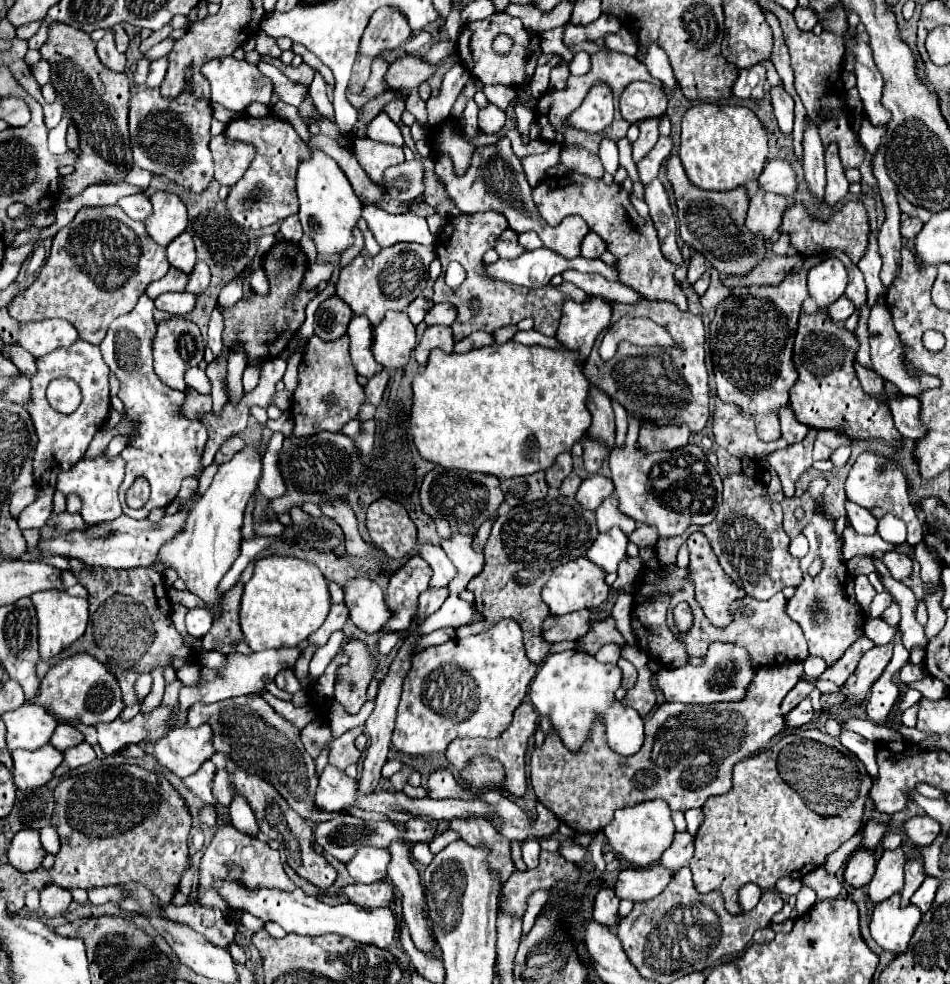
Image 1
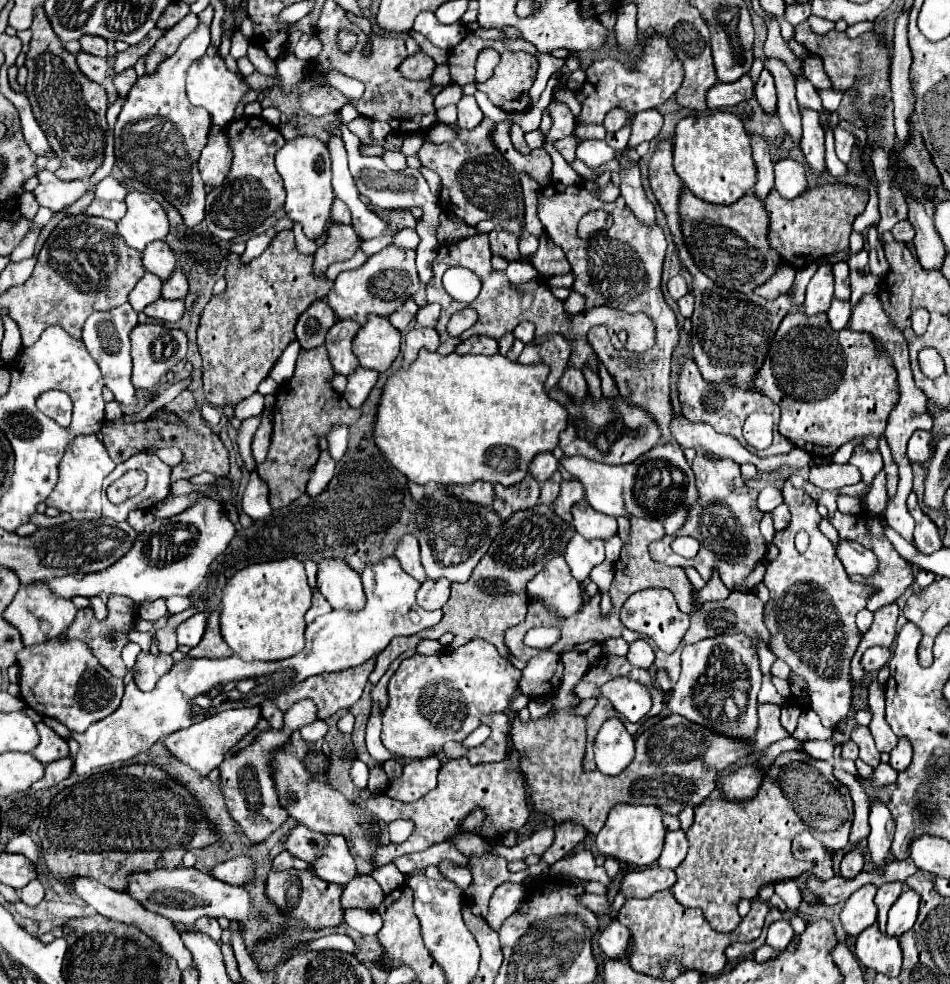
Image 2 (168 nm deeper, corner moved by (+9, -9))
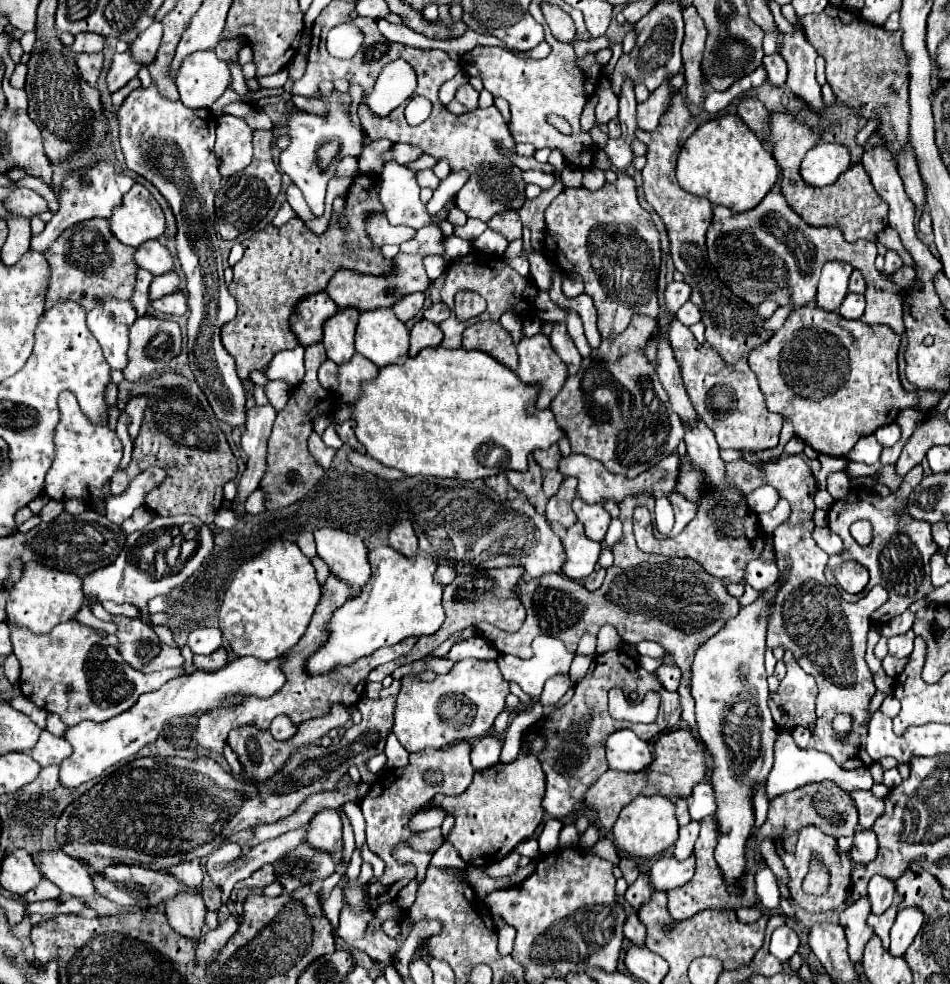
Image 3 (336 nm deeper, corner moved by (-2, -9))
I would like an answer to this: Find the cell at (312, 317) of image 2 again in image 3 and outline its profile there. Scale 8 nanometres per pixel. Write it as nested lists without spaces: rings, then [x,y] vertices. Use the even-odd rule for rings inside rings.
[[[325,292],[311,294],[311,298],[303,298],[303,302],[295,306],[295,312],[289,318],[291,332],[305,348],[317,344],[323,338],[323,322],[331,318],[337,310],[339,308]]]

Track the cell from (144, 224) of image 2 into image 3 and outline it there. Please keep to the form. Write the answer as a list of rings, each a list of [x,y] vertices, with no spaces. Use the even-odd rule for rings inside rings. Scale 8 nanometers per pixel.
[[[133,184],[111,214],[109,230],[119,242],[137,248],[141,242],[163,236],[165,216],[151,192],[143,184]]]

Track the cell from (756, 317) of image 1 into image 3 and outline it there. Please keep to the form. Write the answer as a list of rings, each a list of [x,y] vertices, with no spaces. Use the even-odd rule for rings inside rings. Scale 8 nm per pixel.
[[[677,90],[669,98],[669,108],[663,112],[663,118],[659,120],[659,126],[653,134],[645,134],[645,130],[637,130],[635,138],[647,146],[647,164],[643,168],[643,190],[645,200],[655,208],[655,212],[661,216],[667,236],[671,242],[669,254],[675,264],[675,268],[683,274],[683,282],[691,286],[691,302],[699,306],[701,320],[705,324],[705,340],[709,346],[713,346],[725,360],[739,360],[759,344],[763,344],[771,332],[763,330],[763,320],[755,314],[755,308],[751,310],[749,304],[741,302],[739,298],[723,284],[719,282],[719,276],[715,268],[711,266],[707,258],[705,248],[705,234],[713,218],[713,206],[705,198],[695,198],[687,192],[683,192],[675,178],[675,160],[681,150],[681,144],[699,128],[699,124],[693,120],[685,96]]]

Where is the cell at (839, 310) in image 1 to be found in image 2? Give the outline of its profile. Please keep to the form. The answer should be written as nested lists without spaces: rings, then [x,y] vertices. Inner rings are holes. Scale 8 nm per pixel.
[[[834,300],[830,310],[826,312],[828,314],[828,320],[830,320],[830,326],[834,330],[842,330],[848,320],[850,320],[850,314],[852,314],[852,306],[850,302],[842,302],[842,300]]]

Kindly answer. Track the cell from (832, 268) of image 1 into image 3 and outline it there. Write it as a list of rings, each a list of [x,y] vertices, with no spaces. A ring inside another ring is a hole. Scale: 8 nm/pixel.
[[[831,260],[823,266],[819,292],[817,292],[817,306],[823,310],[839,310],[843,298],[847,296],[849,276],[853,266],[843,260]]]

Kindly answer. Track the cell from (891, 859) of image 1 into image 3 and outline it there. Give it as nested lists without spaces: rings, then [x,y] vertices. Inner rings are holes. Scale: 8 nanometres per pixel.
[[[867,896],[853,902],[839,914],[839,924],[843,926],[843,930],[847,934],[849,958],[853,964],[863,960],[863,948],[865,948],[867,940],[873,936],[873,930],[867,926],[867,916],[869,916]]]

